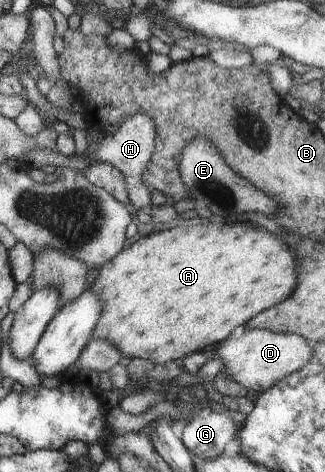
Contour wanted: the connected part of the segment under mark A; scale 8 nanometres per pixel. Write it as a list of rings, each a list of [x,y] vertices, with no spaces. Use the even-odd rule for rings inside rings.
[[[221,219],[215,221],[205,221],[190,227],[174,227],[160,231],[156,234],[150,234],[139,239],[129,247],[125,247],[115,258],[106,262],[95,281],[89,286],[90,291],[98,295],[102,302],[100,317],[98,318],[95,330],[93,330],[93,339],[106,339],[111,345],[116,346],[123,357],[141,358],[143,360],[157,363],[158,365],[167,364],[169,361],[177,361],[193,354],[193,352],[205,351],[205,348],[211,344],[220,343],[223,339],[229,337],[231,331],[241,324],[245,324],[256,314],[283,302],[293,291],[296,285],[298,274],[297,266],[301,266],[301,261],[294,254],[292,246],[285,245],[277,239],[275,234],[267,232],[261,227],[251,226],[250,223],[232,223],[233,226],[227,226],[227,222]]]

